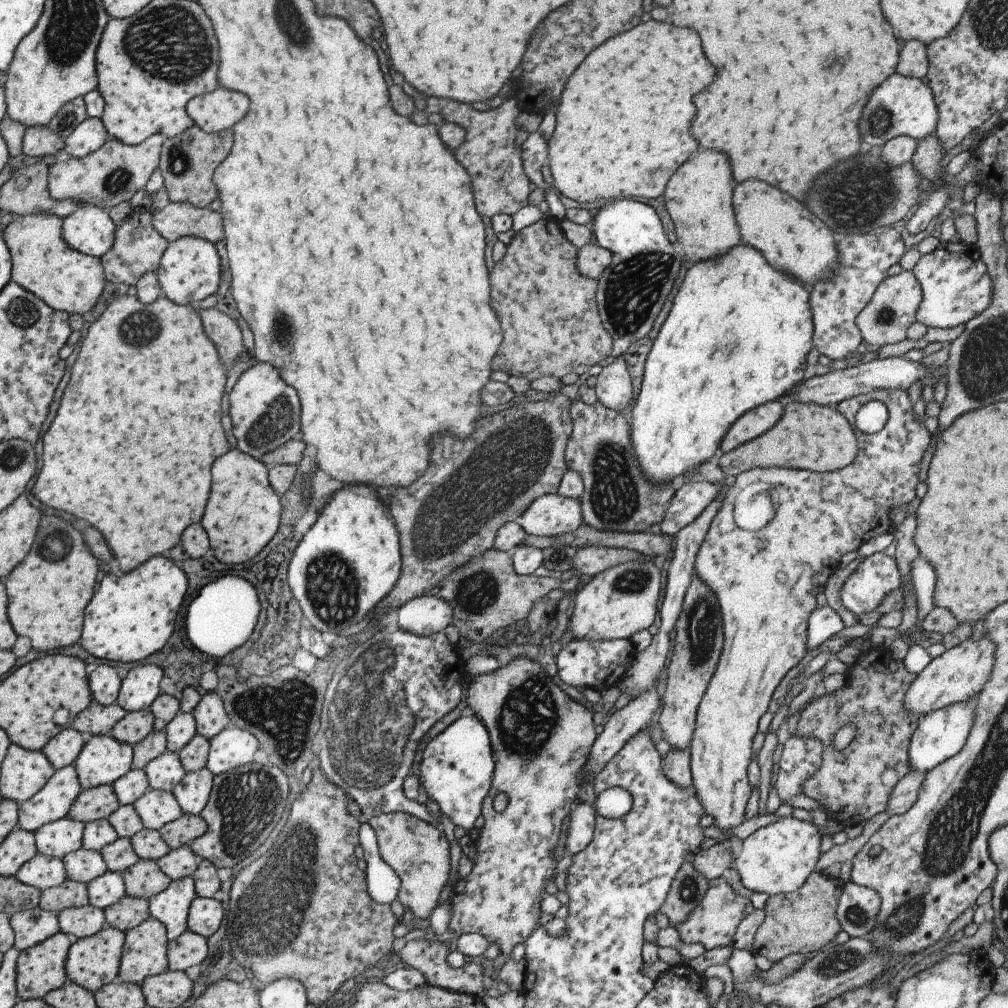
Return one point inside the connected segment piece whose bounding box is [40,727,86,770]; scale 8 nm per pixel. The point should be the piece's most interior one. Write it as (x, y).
(63, 748)

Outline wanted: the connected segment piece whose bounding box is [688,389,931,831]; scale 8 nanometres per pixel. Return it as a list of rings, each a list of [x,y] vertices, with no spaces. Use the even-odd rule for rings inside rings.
[[[875,390],[843,400],[833,407],[853,426],[858,449],[855,460],[841,470],[823,474],[779,467],[760,467],[741,472],[737,478],[755,478],[753,482],[759,480],[779,488],[781,502],[775,516],[757,532],[737,528],[733,520],[733,498],[741,488],[736,479],[733,486],[727,488],[725,498],[715,512],[693,560],[692,576],[697,576],[709,586],[719,604],[723,643],[715,671],[695,712],[695,727],[688,746],[690,785],[697,802],[703,806],[703,814],[712,817],[711,826],[719,830],[736,827],[745,820],[744,810],[751,794],[746,770],[753,760],[752,738],[757,733],[758,720],[768,710],[775,687],[786,672],[804,657],[807,618],[816,606],[817,594],[824,590],[827,579],[837,569],[843,554],[857,551],[870,538],[893,532],[889,520],[891,510],[905,509],[913,500],[918,483],[919,460],[931,438],[923,422],[915,418],[911,400],[904,390]],[[870,401],[883,403],[888,418],[879,432],[864,434],[854,426],[854,417],[857,410]]]

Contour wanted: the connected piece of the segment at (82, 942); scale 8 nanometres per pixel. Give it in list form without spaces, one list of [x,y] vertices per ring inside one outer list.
[[[104,927],[92,936],[73,940],[67,956],[65,956],[66,980],[85,988],[87,992],[95,993],[99,988],[117,980],[121,948],[125,934],[112,927]]]

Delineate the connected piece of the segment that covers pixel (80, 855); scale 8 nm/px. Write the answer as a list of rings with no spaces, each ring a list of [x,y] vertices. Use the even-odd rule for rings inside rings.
[[[82,847],[75,852],[69,852],[60,860],[63,862],[66,879],[85,885],[107,872],[100,852],[86,850]]]

